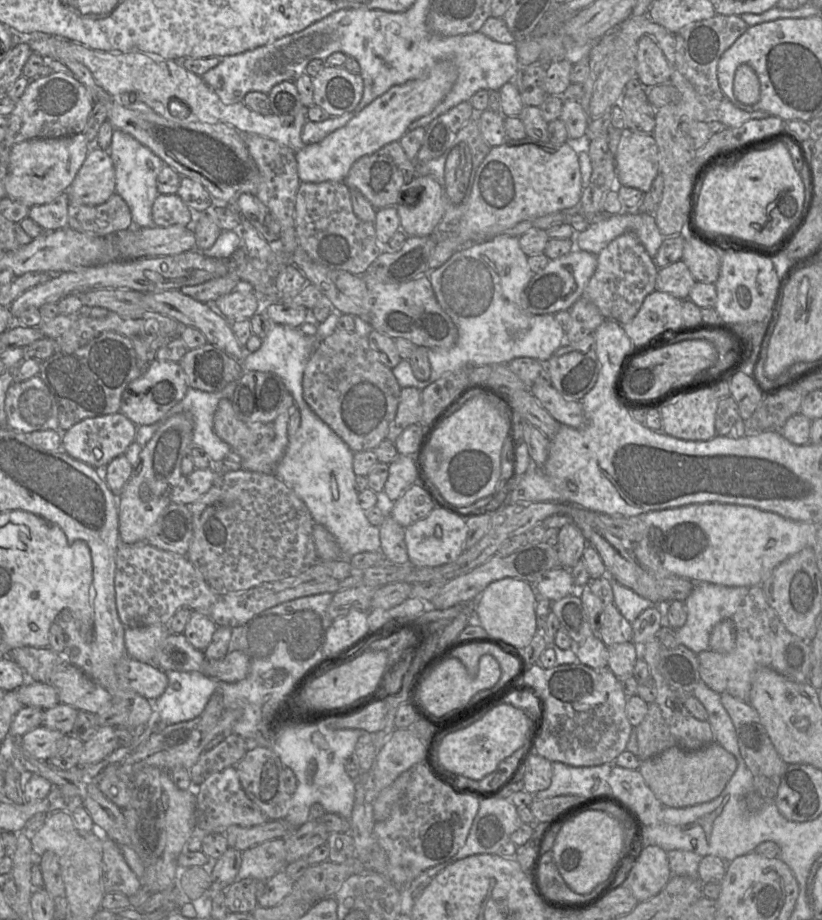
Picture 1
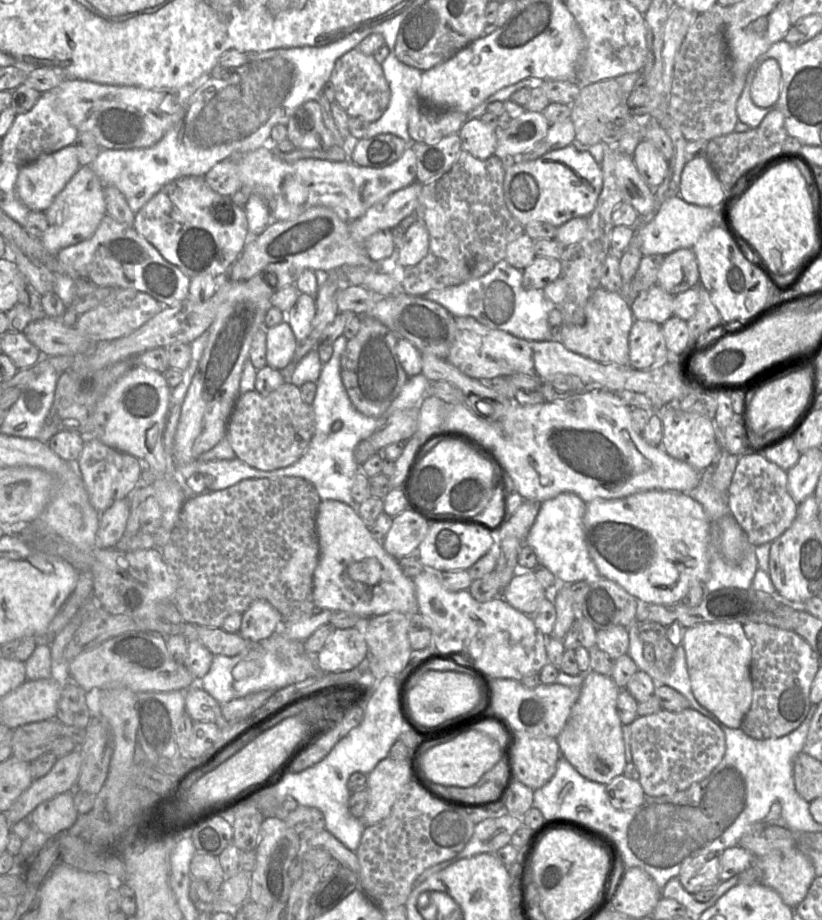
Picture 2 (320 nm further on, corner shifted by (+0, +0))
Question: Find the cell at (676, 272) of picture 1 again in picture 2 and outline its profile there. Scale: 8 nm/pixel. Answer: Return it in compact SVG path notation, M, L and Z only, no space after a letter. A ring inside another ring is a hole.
M655 284L628 304L635 320L662 325L674 316L674 297Z

